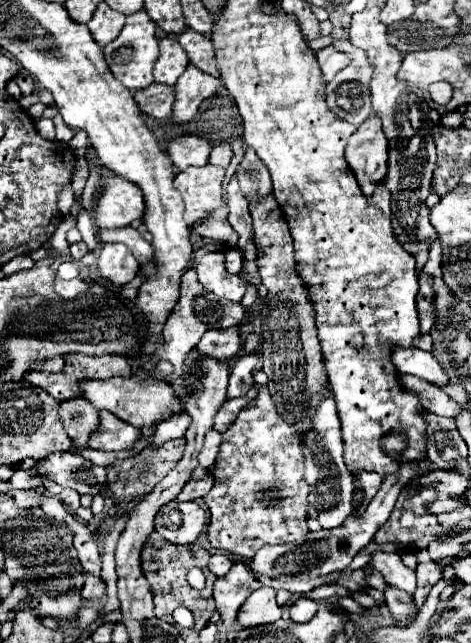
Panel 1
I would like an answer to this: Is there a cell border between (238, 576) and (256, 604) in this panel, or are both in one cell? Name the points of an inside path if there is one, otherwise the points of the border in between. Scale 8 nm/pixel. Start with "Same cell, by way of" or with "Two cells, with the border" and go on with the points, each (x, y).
Two cells, with the border (236, 625), (237, 615), (239, 614), (240, 608), (244, 605), (244, 602), (254, 593), (254, 590), (261, 588), (263, 585)

